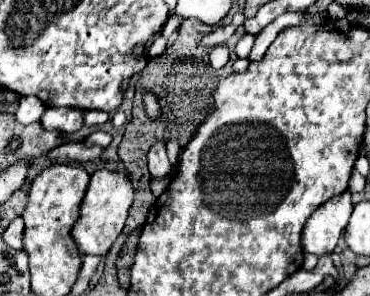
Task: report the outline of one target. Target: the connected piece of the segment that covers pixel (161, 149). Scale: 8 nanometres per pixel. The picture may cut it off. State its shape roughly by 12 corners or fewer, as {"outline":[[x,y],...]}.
{"outline":[[165,141],[149,149],[149,173],[153,179],[171,173]]}

